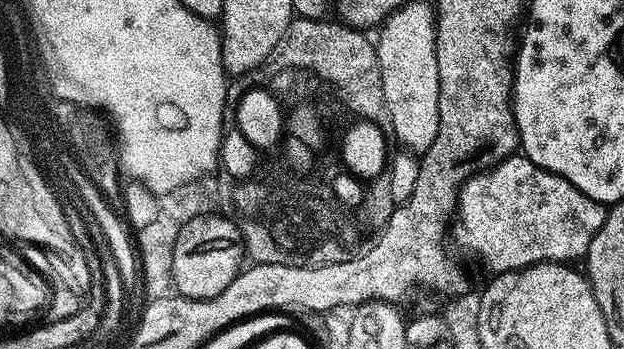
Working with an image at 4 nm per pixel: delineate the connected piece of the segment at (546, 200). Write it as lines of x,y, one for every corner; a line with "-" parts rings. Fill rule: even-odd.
513,155
499,161
481,172
472,174
460,188
460,197
456,201
454,224
450,229
450,237
462,248
474,256
489,269
489,274
509,273
515,269
525,269
540,261
557,263
576,263
576,260
587,258
588,248
598,235
598,227
606,219
608,209
599,201
590,199
574,183
556,173
538,167
530,158

